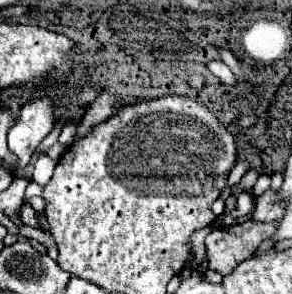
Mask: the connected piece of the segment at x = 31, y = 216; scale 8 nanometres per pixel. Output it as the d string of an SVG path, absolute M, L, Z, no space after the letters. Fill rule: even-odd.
M24 203L22 207L20 207L20 211L18 211L18 217L22 219L22 223L24 225L32 225L32 227L38 227L38 219L36 219L36 211L28 205L28 203Z

